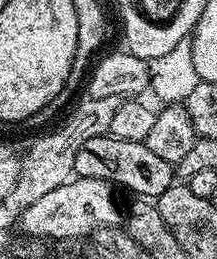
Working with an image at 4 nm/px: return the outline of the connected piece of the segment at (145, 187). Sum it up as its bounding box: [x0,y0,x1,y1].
[75,133,177,200]

